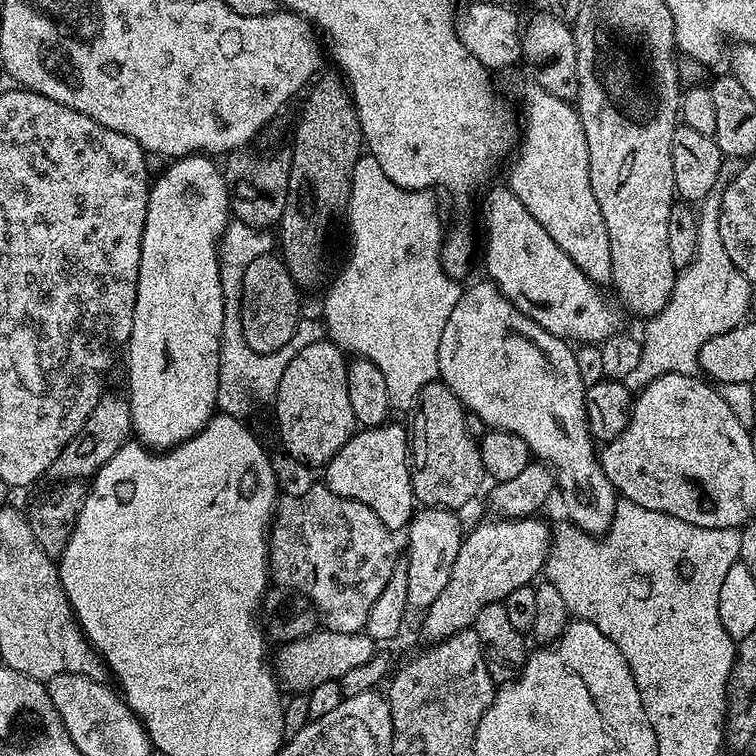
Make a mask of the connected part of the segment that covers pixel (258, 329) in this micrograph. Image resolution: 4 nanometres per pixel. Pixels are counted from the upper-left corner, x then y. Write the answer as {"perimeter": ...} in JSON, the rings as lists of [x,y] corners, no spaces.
{"perimeter":[[[269,254],[254,258],[244,271],[242,294],[240,295],[240,321],[246,346],[258,354],[270,354],[282,350],[286,342],[296,333],[296,326],[302,319],[300,297],[296,284],[279,255]]]}

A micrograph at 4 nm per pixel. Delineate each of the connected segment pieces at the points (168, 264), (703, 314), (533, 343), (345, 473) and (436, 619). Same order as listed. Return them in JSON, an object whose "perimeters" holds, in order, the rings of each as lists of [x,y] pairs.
{"perimeters":[[[[204,154],[173,159],[148,189],[134,322],[126,345],[126,399],[135,439],[149,450],[171,450],[183,440],[198,435],[218,408],[220,335],[224,321],[218,245],[224,227],[230,222],[230,196],[228,200],[225,173],[221,169],[220,173],[212,160],[215,159]]],[[[711,192],[699,205],[698,219],[698,244],[696,257],[685,268],[679,269],[674,290],[670,294],[670,302],[666,302],[664,309],[657,316],[651,317],[644,328],[642,335],[642,358],[638,358],[638,370],[634,370],[631,379],[643,386],[651,380],[657,380],[659,376],[665,376],[673,372],[683,376],[691,376],[699,369],[700,351],[702,346],[710,338],[714,338],[723,332],[729,332],[739,324],[749,319],[748,307],[752,304],[752,292],[754,286],[747,278],[730,262],[730,254],[726,254],[726,246],[722,246],[722,234],[720,233],[720,192]]],[[[491,282],[476,284],[472,289],[461,291],[460,300],[450,310],[450,318],[446,318],[446,330],[442,330],[442,342],[438,342],[438,370],[439,379],[447,386],[452,393],[459,398],[465,409],[482,418],[482,422],[489,429],[497,432],[509,432],[518,434],[526,442],[529,453],[537,461],[543,462],[552,469],[555,487],[558,489],[558,496],[564,499],[564,508],[568,511],[567,519],[575,524],[586,534],[603,534],[608,531],[612,525],[612,519],[616,516],[616,505],[618,503],[618,493],[616,487],[606,478],[606,474],[600,465],[597,445],[594,443],[594,437],[588,426],[588,416],[584,413],[584,401],[586,399],[585,381],[580,381],[580,368],[576,365],[576,356],[571,352],[569,341],[560,340],[554,334],[550,334],[538,322],[534,322],[529,316],[524,316],[511,302],[496,289],[496,285]]],[[[395,422],[380,425],[379,428],[365,428],[357,431],[334,454],[334,458],[323,469],[326,487],[342,498],[362,502],[370,506],[374,514],[390,530],[407,529],[414,515],[412,495],[412,469],[410,467],[410,432]]],[[[488,518],[485,524],[480,524],[471,533],[465,535],[460,543],[458,558],[454,558],[454,570],[450,570],[450,582],[446,582],[446,590],[434,598],[434,602],[423,613],[424,632],[429,636],[429,641],[439,642],[463,628],[473,627],[476,623],[478,610],[487,604],[498,604],[518,586],[532,584],[535,576],[541,575],[544,558],[550,547],[550,528],[540,521],[540,518],[525,518],[522,520],[510,520],[507,518]]]]}

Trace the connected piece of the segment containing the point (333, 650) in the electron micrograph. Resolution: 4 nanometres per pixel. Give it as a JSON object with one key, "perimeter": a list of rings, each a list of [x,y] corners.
{"perimeter":[[[317,630],[310,636],[281,643],[275,649],[274,675],[277,685],[285,693],[309,693],[313,688],[322,686],[322,682],[340,681],[342,674],[362,666],[362,662],[370,662],[370,658],[377,655],[377,652],[377,641],[371,640],[364,632]]]}

